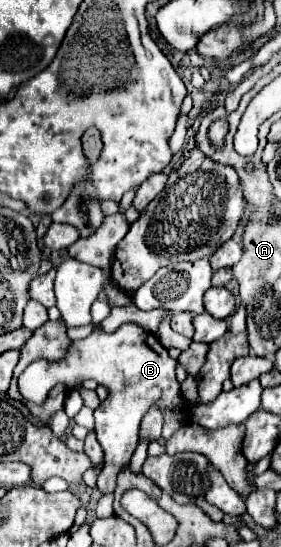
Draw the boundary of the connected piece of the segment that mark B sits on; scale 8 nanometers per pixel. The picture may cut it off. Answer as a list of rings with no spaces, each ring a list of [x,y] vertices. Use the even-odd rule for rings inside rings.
[[[124,323],[114,333],[106,333],[100,325],[94,325],[86,339],[70,343],[70,353],[60,361],[40,359],[28,365],[18,379],[18,387],[22,397],[32,403],[42,403],[58,383],[70,389],[86,379],[94,379],[110,389],[110,395],[94,410],[94,433],[104,449],[104,467],[98,475],[98,491],[112,493],[118,477],[114,471],[120,471],[132,457],[139,443],[140,422],[152,403],[160,403],[164,407],[164,439],[182,427],[182,421],[188,421],[188,415],[184,415],[182,409],[182,393],[174,369],[176,359],[168,355],[162,343],[152,343],[150,347],[150,333],[142,327]]]

